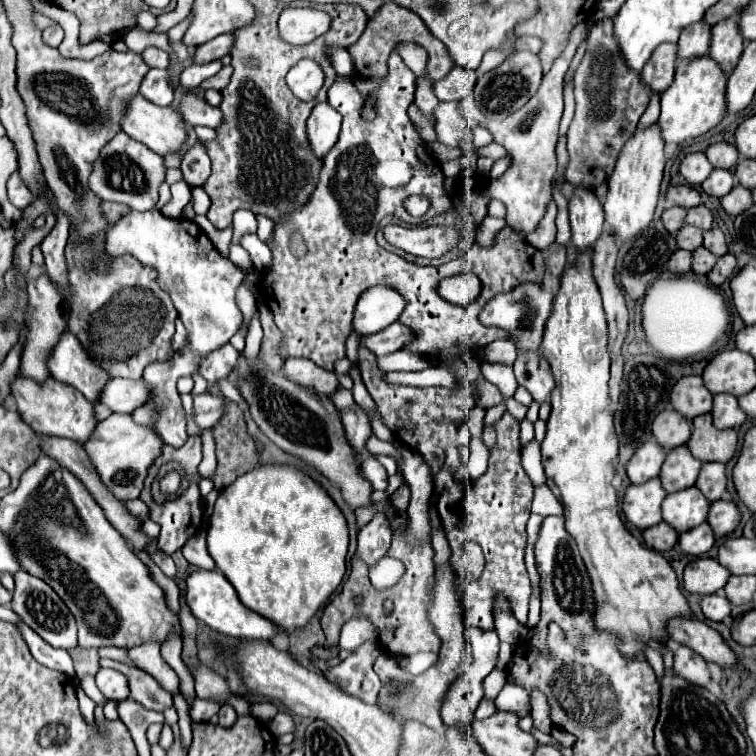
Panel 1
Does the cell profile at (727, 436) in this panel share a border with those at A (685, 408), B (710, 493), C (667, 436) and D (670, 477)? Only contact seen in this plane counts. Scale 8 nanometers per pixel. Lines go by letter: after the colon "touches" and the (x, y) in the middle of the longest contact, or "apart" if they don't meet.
A: touches (700, 414)
B: touches (714, 461)
C: touches (691, 432)
D: touches (692, 454)

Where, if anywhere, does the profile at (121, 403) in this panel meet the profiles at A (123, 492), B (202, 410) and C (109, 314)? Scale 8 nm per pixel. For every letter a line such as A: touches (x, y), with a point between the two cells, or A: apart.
A: touches (122, 413)
B: apart
C: touches (126, 378)

